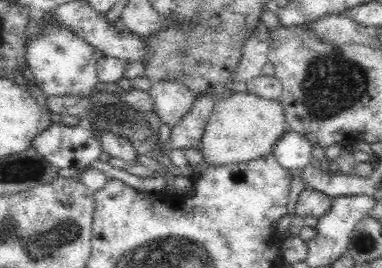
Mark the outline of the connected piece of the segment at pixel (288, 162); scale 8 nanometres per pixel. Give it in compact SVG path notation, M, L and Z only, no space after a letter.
M287 130L274 145L272 154L285 169L303 169L311 161L313 144L299 133Z

